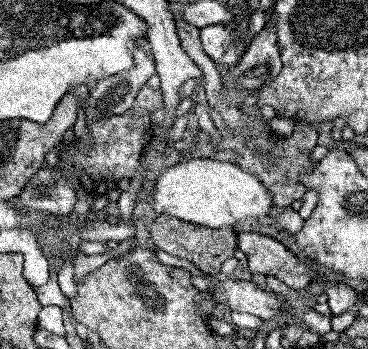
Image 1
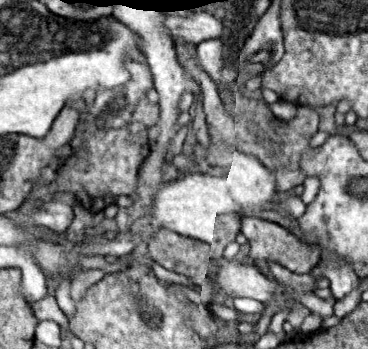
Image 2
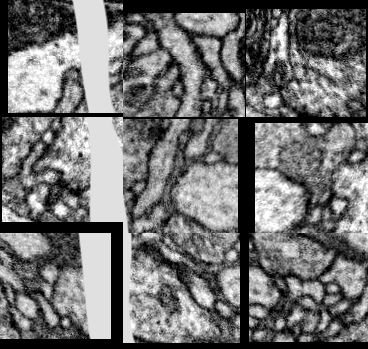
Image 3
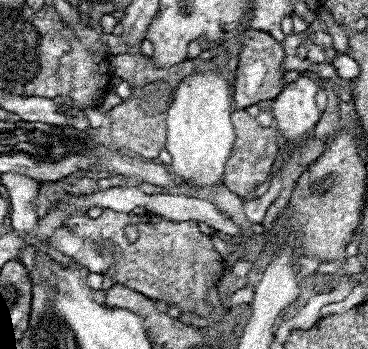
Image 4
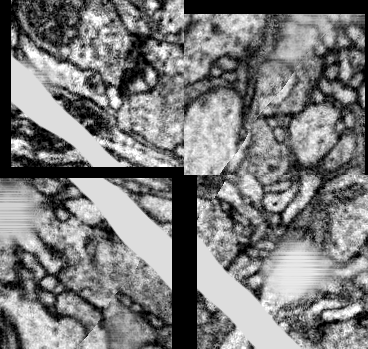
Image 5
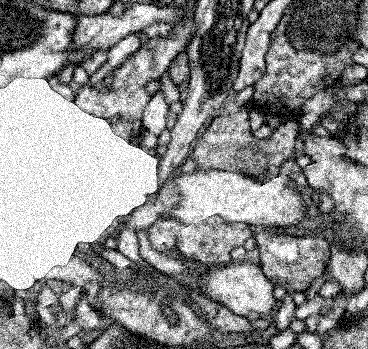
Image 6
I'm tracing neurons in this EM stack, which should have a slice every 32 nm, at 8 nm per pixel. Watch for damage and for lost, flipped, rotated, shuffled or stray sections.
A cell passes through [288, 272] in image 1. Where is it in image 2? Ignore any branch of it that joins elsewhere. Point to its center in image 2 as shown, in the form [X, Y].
[270, 243]

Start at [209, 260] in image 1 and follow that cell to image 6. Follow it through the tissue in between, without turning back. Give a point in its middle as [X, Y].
[202, 237]

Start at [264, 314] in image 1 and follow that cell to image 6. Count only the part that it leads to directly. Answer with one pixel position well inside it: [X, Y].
[242, 287]

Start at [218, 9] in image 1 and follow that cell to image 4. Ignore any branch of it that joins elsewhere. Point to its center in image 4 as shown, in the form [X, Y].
[23, 190]

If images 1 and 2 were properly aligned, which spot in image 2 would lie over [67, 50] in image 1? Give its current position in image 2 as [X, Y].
[65, 65]

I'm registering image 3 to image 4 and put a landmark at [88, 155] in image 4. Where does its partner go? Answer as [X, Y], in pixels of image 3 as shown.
[238, 91]

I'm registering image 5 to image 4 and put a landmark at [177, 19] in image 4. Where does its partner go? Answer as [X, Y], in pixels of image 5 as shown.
[206, 35]

